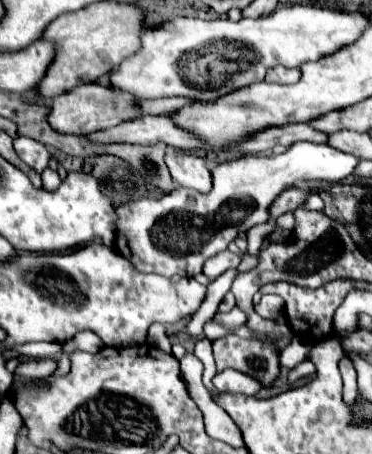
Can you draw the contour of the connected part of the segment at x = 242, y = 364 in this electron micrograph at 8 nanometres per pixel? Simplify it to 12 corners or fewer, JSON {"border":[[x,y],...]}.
{"border":[[213,341],[217,371],[237,369],[263,387],[281,373],[275,343]]}

